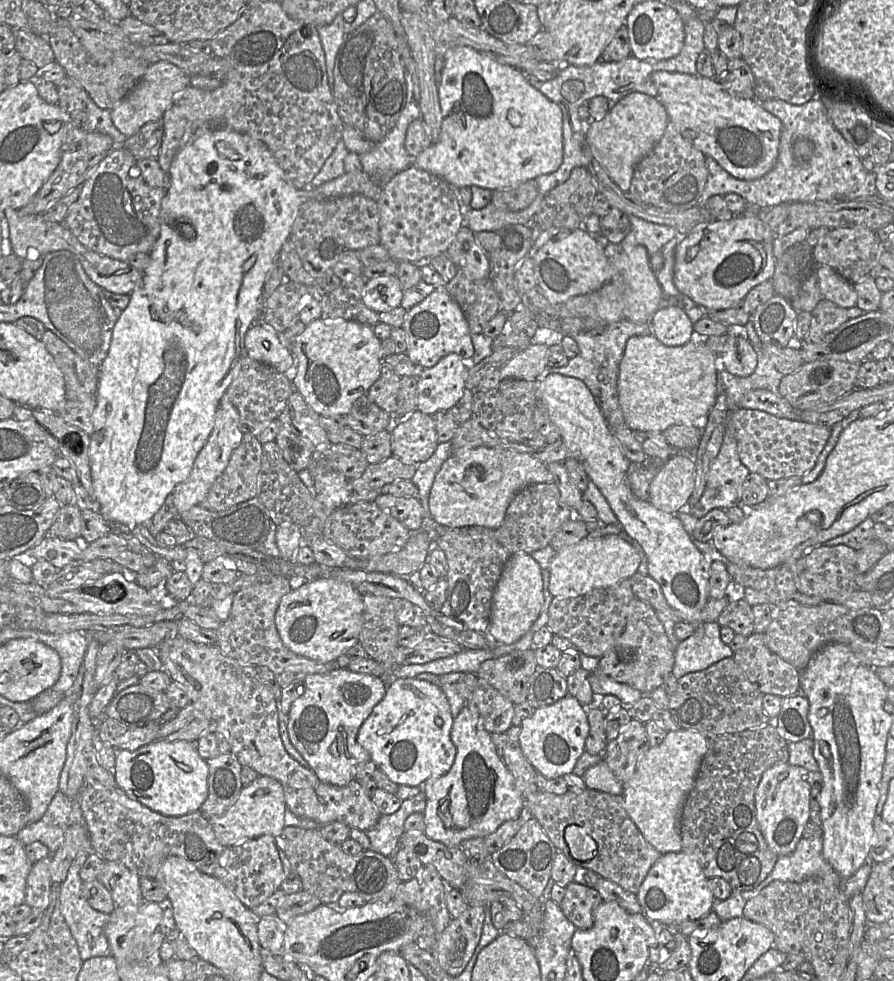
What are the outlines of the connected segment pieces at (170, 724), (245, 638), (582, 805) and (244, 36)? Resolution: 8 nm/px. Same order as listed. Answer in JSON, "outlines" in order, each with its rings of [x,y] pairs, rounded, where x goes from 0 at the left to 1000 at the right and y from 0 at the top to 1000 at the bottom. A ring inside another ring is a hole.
{"outlines":[[[[211,718],[200,723],[198,729],[190,735],[180,736],[173,754],[219,757],[235,737],[236,734],[227,725]]],[[[306,586],[300,593],[285,594],[273,598],[262,606],[256,628],[242,642],[242,659],[251,669],[263,672],[271,677],[301,681],[306,686],[314,701],[330,694],[340,694],[343,688],[362,687],[379,680],[376,676],[358,676],[332,668],[317,656],[308,637],[308,626],[314,611],[326,602],[323,588],[318,586]]],[[[658,803],[651,807],[636,805],[628,810],[602,805],[592,809],[587,817],[587,831],[595,832],[603,838],[624,867],[630,869],[644,883],[662,887],[710,912],[727,885],[740,872],[720,854],[704,833],[696,809],[686,810]],[[636,841],[651,843],[666,856],[668,870],[662,876],[648,878],[641,875],[631,855],[631,846]]],[[[310,1],[279,3],[262,23],[246,32],[235,41],[235,46],[237,49],[237,56],[248,59],[254,63],[254,74],[248,86],[239,92],[226,92],[219,89],[210,88],[196,100],[191,108],[185,113],[181,119],[183,126],[183,138],[179,156],[176,161],[181,173],[186,177],[189,175],[191,166],[197,157],[213,143],[221,130],[225,128],[235,128],[237,130],[262,133],[293,144],[302,153],[322,183],[332,193],[345,192],[351,180],[359,173],[366,161],[371,157],[377,146],[383,142],[383,134],[385,128],[385,125],[379,117],[377,105],[367,87],[365,58],[355,29],[323,17],[315,9],[313,3]]]]}

